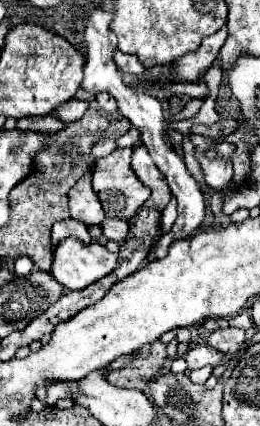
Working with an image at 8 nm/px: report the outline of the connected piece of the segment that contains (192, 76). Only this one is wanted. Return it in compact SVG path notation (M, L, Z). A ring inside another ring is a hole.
M223 27L217 33L205 37L205 41L201 41L201 45L199 45L197 51L179 57L171 65L149 69L147 71L147 79L149 81L179 79L179 81L195 83L201 77L201 73L215 61L215 57L219 55L219 49L223 47L225 39L227 39L227 27Z

